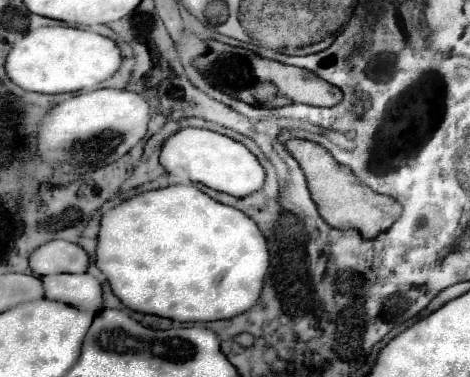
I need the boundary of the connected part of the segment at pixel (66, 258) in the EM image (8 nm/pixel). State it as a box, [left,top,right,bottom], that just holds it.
[29,240,89,276]

